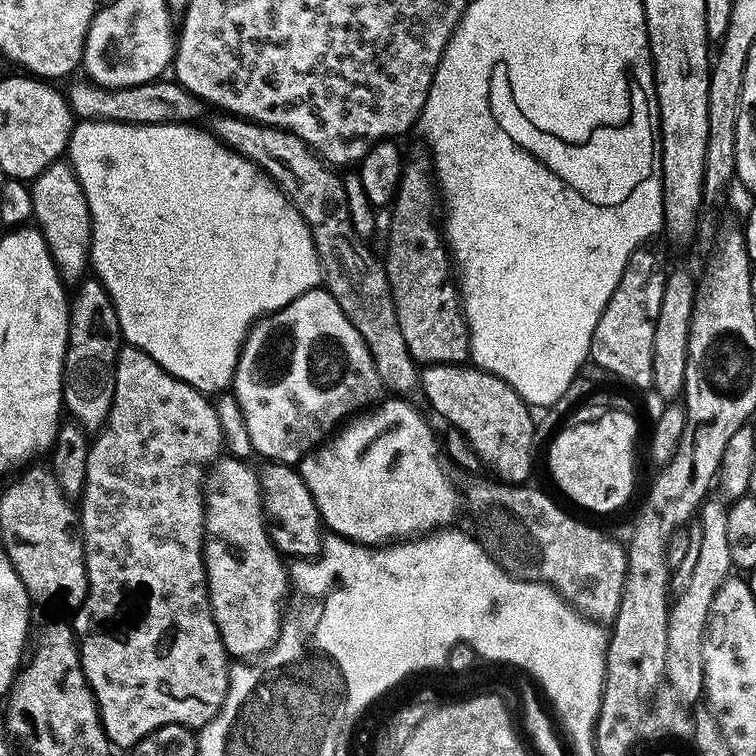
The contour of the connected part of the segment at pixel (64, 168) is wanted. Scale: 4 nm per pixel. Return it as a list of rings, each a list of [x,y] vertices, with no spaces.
[[[57,162],[48,165],[36,177],[31,190],[35,223],[38,225],[38,231],[44,235],[45,242],[48,243],[48,252],[60,269],[61,277],[83,277],[84,267],[87,269],[90,264],[92,216],[88,212],[88,200],[84,197],[80,180],[72,171],[71,163]]]

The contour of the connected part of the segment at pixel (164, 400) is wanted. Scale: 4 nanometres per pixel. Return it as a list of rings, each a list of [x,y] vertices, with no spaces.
[[[131,346],[125,347],[116,359],[116,385],[112,409],[108,418],[99,429],[100,437],[91,441],[86,466],[86,482],[78,500],[80,525],[84,531],[84,557],[88,570],[88,593],[79,608],[75,609],[74,631],[78,637],[80,661],[92,693],[96,696],[96,705],[100,711],[109,745],[116,744],[124,750],[131,750],[142,738],[154,730],[171,724],[181,724],[193,730],[199,730],[210,723],[222,710],[230,682],[230,657],[220,637],[218,626],[212,617],[212,607],[208,597],[208,567],[205,564],[204,542],[206,539],[206,470],[200,464],[211,465],[221,455],[225,447],[222,426],[219,425],[215,403],[205,393],[194,386],[174,378],[154,358],[142,350]]]

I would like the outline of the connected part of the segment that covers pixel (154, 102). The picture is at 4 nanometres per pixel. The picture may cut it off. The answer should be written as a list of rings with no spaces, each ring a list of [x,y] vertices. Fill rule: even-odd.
[[[82,80],[67,89],[70,109],[79,119],[109,119],[131,124],[162,124],[194,122],[204,110],[203,101],[185,91],[175,81],[158,80],[130,88],[107,89]]]

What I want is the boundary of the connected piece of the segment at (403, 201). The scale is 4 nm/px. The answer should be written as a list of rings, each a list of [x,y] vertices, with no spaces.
[[[405,171],[394,207],[404,212],[392,224],[392,233],[388,236],[388,256],[384,260],[384,268],[388,272],[388,281],[392,291],[394,310],[398,318],[398,326],[402,330],[402,338],[406,338],[408,353],[416,362],[429,364],[459,364],[469,359],[468,321],[464,319],[462,297],[457,281],[454,279],[454,264],[446,247],[445,237],[432,225],[432,220],[424,211],[428,208],[428,188],[424,185],[424,176],[420,172]]]

